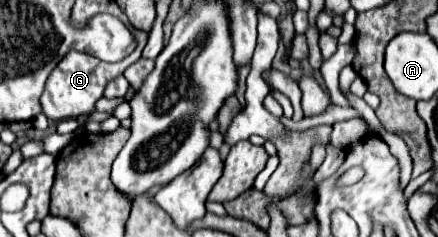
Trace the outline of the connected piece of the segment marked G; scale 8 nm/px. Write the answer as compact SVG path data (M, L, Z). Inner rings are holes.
M136 31L136 43L138 43L136 49L118 63L104 63L104 61L100 61L100 59L96 59L96 57L92 57L88 53L78 53L78 51L68 53L60 61L60 65L56 65L56 69L50 73L50 77L46 81L46 89L44 89L44 93L40 97L42 113L52 121L76 119L78 115L90 115L94 111L94 103L104 93L106 83L120 77L134 61L140 59L146 41L148 41L148 35L144 31Z

